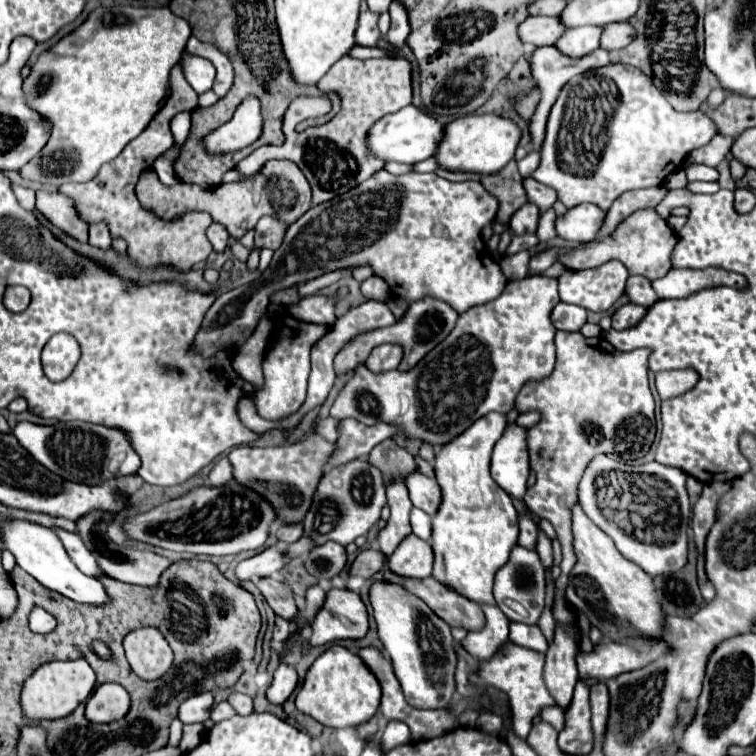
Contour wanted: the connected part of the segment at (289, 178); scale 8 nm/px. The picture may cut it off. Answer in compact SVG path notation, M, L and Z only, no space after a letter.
M278 159L268 161L260 169L260 173L254 175L252 179L226 183L216 187L216 191L206 191L198 185L188 185L188 183L164 187L156 171L150 169L140 175L140 181L136 185L136 197L138 201L142 201L144 209L152 211L160 219L176 219L186 211L206 211L212 215L216 223L224 225L230 237L234 239L244 237L246 231L254 229L258 219L264 215L272 215L282 223L292 225L312 207L312 191L304 173L292 161L278 161Z

